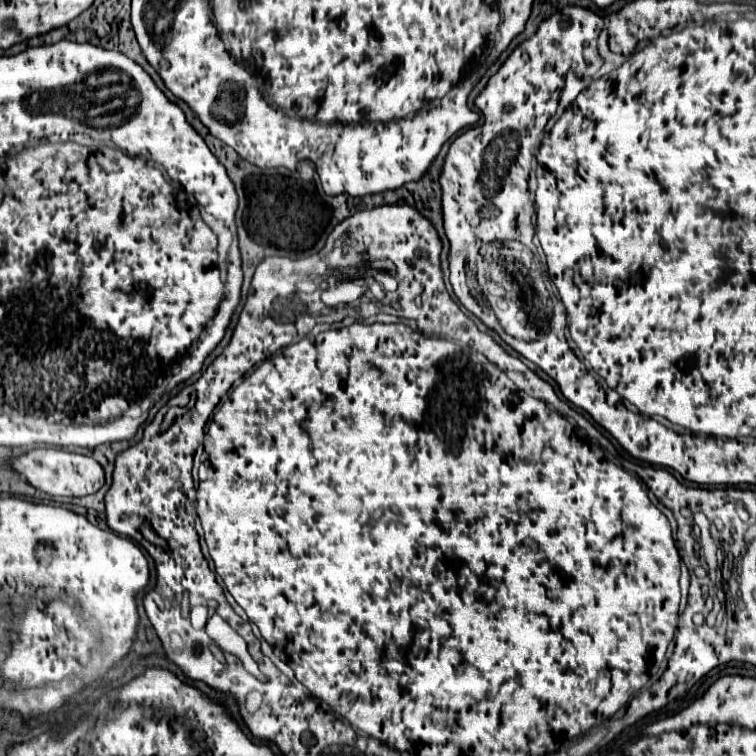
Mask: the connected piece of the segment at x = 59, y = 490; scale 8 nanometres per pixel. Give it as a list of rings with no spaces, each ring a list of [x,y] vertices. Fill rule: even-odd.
[[[59,448],[31,450],[29,454],[23,454],[11,460],[11,466],[21,476],[25,476],[25,480],[31,486],[51,496],[87,496],[87,494],[95,494],[105,484],[105,472],[97,460],[93,460],[91,456],[83,456],[83,454],[59,450]]]

